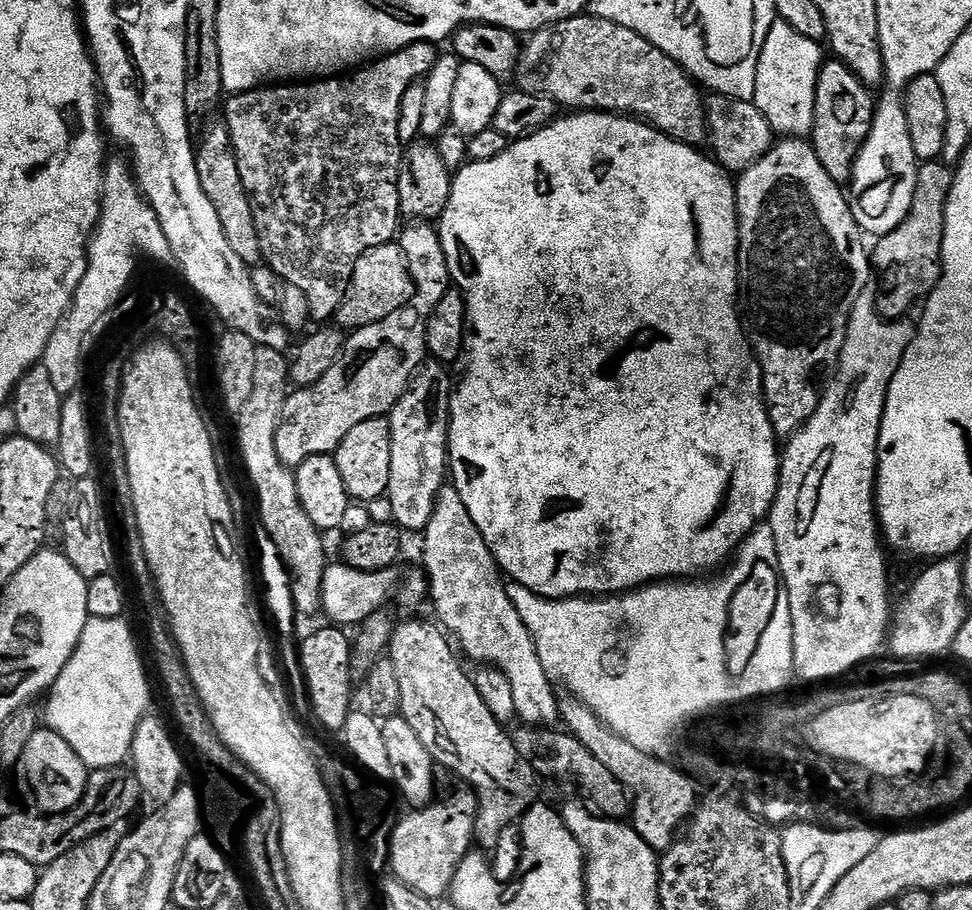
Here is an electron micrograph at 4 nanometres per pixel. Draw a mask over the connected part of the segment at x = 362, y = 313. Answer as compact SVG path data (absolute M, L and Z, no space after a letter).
M399 243L383 244L366 250L366 254L362 254L362 258L354 262L354 274L336 311L335 323L341 329L355 330L370 326L374 322L382 322L382 318L390 318L394 310L408 303L413 287L412 275L406 266Z

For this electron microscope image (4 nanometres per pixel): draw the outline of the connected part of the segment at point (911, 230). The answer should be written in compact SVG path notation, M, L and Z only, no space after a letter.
M929 160L921 163L916 169L916 185L914 186L914 202L910 206L910 214L894 230L875 241L876 249L870 252L875 279L880 279L880 305L878 311L885 320L899 321L912 308L912 303L923 301L940 281L940 255L942 254L942 238L944 237L944 215L946 214L946 198L950 194L953 169L940 160Z

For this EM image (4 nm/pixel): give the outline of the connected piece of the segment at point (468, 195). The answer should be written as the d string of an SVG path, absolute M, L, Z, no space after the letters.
M576 110L571 114L561 115L551 124L529 136L523 136L521 140L511 141L508 149L498 154L498 158L490 158L490 162L468 162L453 175L450 198L446 210L439 218L438 231L451 283L464 295L468 326L464 337L464 354L458 361L460 377L455 377L452 396L448 399L450 480L458 494L462 494L462 503L466 505L466 510L470 510L470 518L474 518L474 526L478 526L482 538L486 538L486 546L490 546L490 554L494 554L501 573L511 583L526 586L534 590L534 594L545 596L547 600L592 598L597 594L631 592L645 584L668 582L673 578L696 578L704 574L699 572L704 572L707 568L719 569L740 547L740 543L756 529L756 525L769 519L772 503L776 500L782 452L778 444L776 448L778 437L772 429L768 406L764 402L764 375L760 373L760 364L752 353L752 345L748 343L742 316L738 311L740 219L736 217L736 185L733 177L711 155L703 156L700 151L699 147L672 140L651 124L627 114Z

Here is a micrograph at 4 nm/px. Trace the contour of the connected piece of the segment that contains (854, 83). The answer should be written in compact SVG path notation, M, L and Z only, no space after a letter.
M832 58L825 63L818 74L816 87L816 109L810 143L822 162L822 170L841 186L852 178L852 167L872 129L876 113L873 89L867 88L848 67Z

